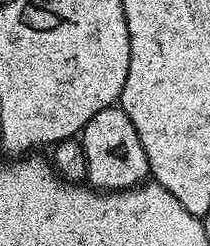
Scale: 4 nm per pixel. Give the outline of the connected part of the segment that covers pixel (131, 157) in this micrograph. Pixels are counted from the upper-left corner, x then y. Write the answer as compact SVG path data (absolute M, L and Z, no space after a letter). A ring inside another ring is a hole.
M110 107L99 111L86 123L79 134L79 140L85 159L88 184L98 191L120 191L134 188L150 176L147 155L143 151L143 143L139 143L139 135L135 127L131 127L131 119L119 107Z

